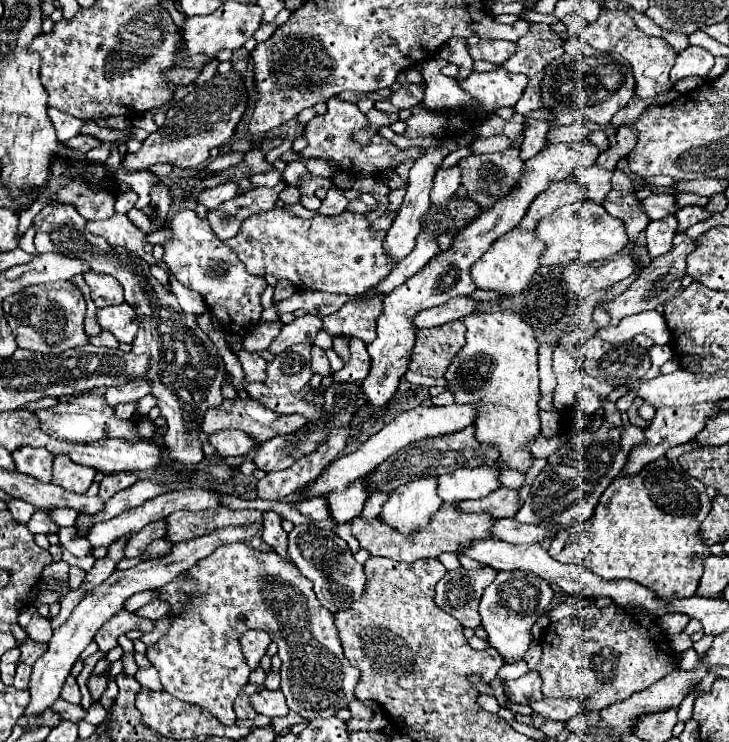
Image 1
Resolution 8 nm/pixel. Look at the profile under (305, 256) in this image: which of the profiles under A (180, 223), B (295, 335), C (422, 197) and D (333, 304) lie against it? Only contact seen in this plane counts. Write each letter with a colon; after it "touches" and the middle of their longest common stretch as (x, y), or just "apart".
A: touches (240, 260)
B: apart
C: touches (385, 249)
D: touches (324, 291)

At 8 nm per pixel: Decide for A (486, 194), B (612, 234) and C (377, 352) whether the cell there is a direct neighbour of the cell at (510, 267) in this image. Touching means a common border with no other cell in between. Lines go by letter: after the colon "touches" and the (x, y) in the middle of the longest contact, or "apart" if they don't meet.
A: apart
B: touches (543, 244)
C: touches (483, 254)

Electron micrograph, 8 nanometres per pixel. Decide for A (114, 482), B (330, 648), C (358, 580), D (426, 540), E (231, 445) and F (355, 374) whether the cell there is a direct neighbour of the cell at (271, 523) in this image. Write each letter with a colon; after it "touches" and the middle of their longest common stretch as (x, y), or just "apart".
A: apart
B: touches (279, 554)
C: touches (287, 546)
D: apart
E: apart
F: apart

